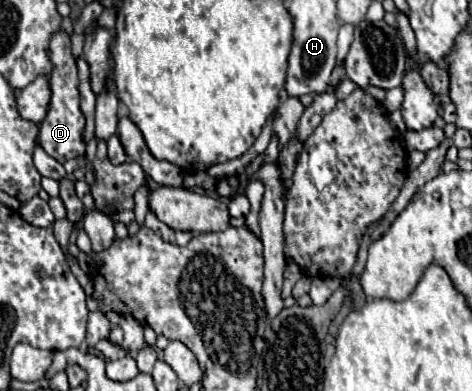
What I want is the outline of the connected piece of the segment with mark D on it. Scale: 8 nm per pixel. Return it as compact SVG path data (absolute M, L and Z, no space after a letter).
M58 32L52 36L50 42L50 60L54 64L54 70L50 74L50 88L52 88L52 100L46 118L40 122L40 136L38 142L58 162L66 162L70 158L80 158L86 152L86 144L82 140L84 130L84 116L80 112L80 94L78 94L78 68L76 60L70 52L70 36L66 32Z

